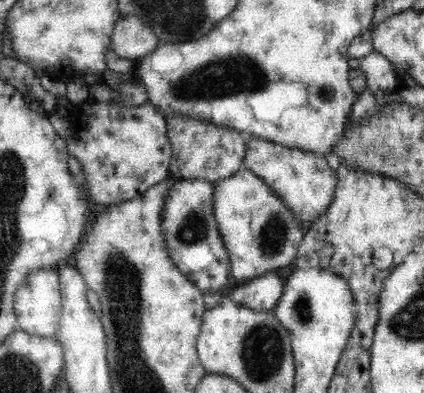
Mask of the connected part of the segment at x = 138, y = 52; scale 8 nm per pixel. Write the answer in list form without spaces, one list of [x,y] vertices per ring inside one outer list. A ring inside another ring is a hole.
[[[122,16],[111,35],[112,50],[124,59],[141,59],[156,50],[159,39],[152,29],[137,16]]]

